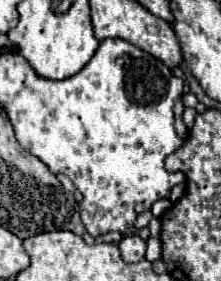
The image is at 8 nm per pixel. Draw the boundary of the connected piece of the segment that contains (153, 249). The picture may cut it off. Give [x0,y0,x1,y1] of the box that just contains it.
[145,237,161,261]

